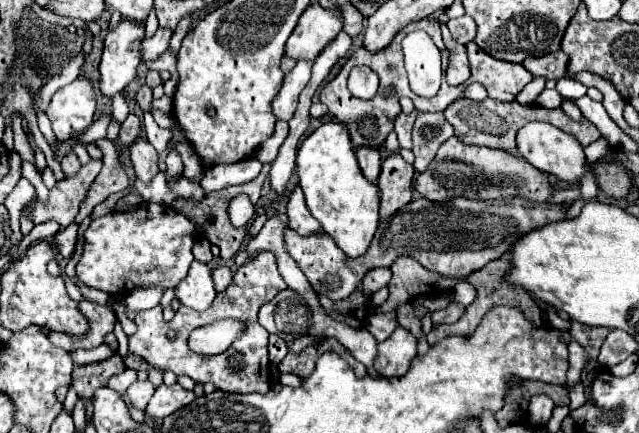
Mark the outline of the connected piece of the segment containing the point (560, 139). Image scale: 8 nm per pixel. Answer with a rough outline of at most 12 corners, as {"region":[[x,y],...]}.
{"region":[[524,124],[516,148],[560,180],[580,180],[584,148],[550,124]]}

